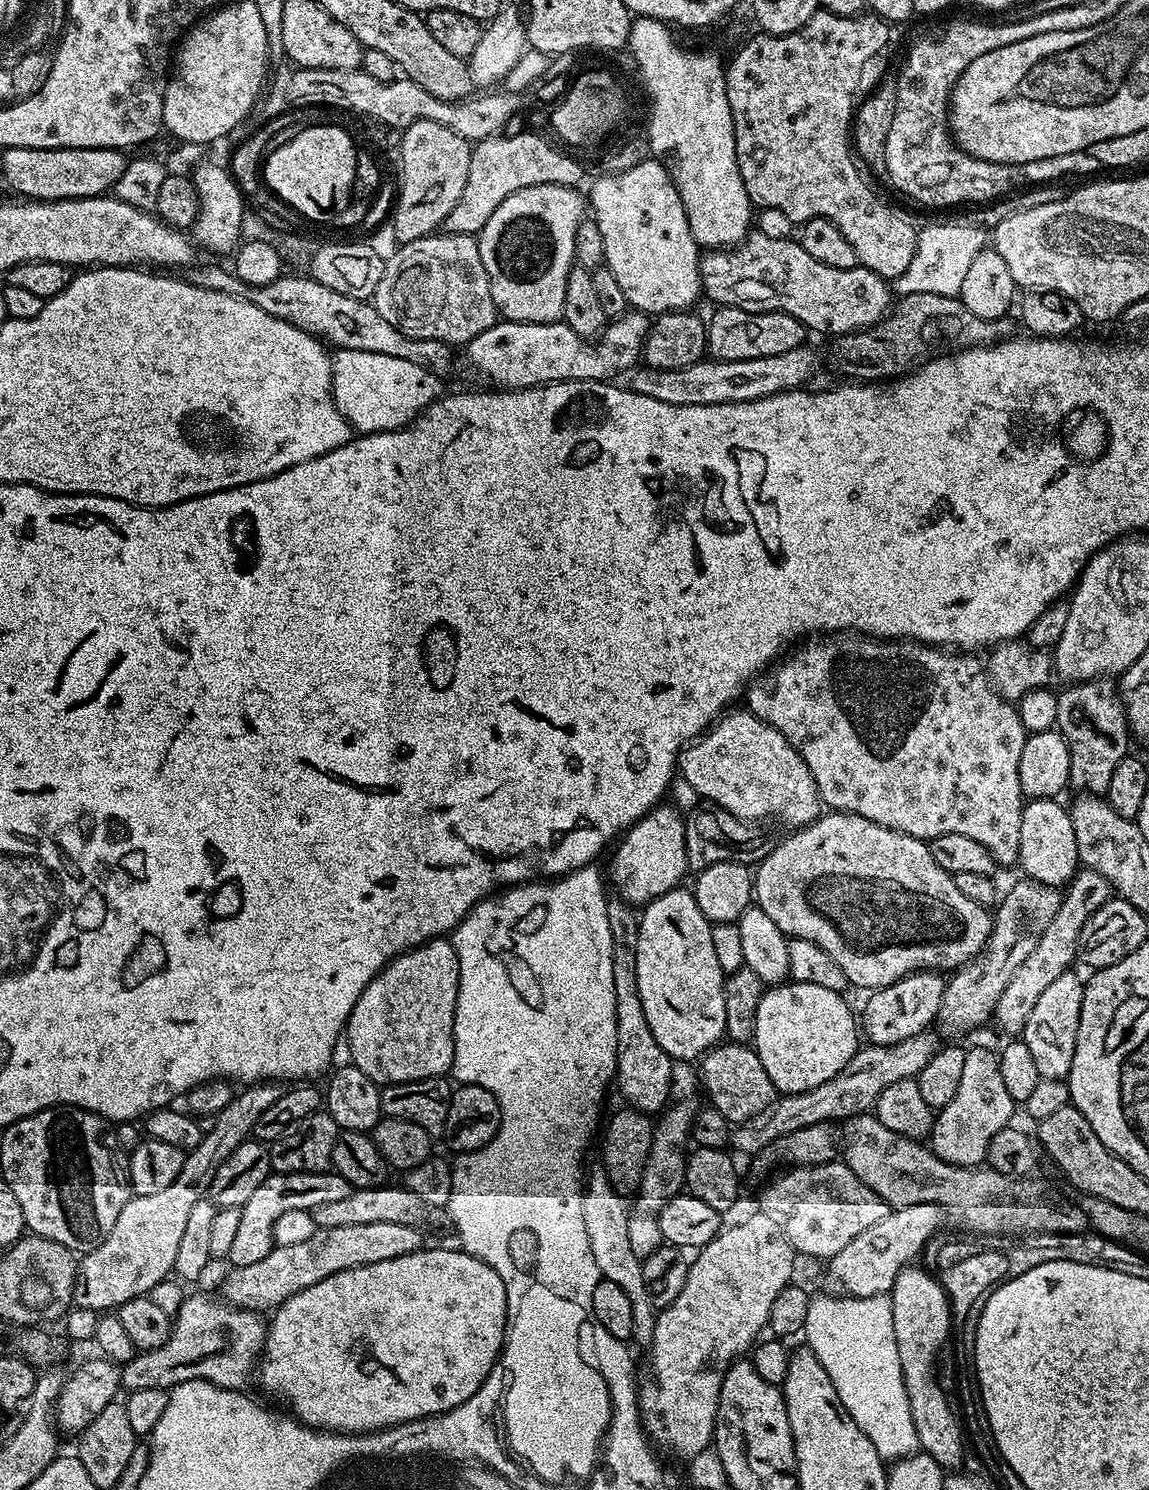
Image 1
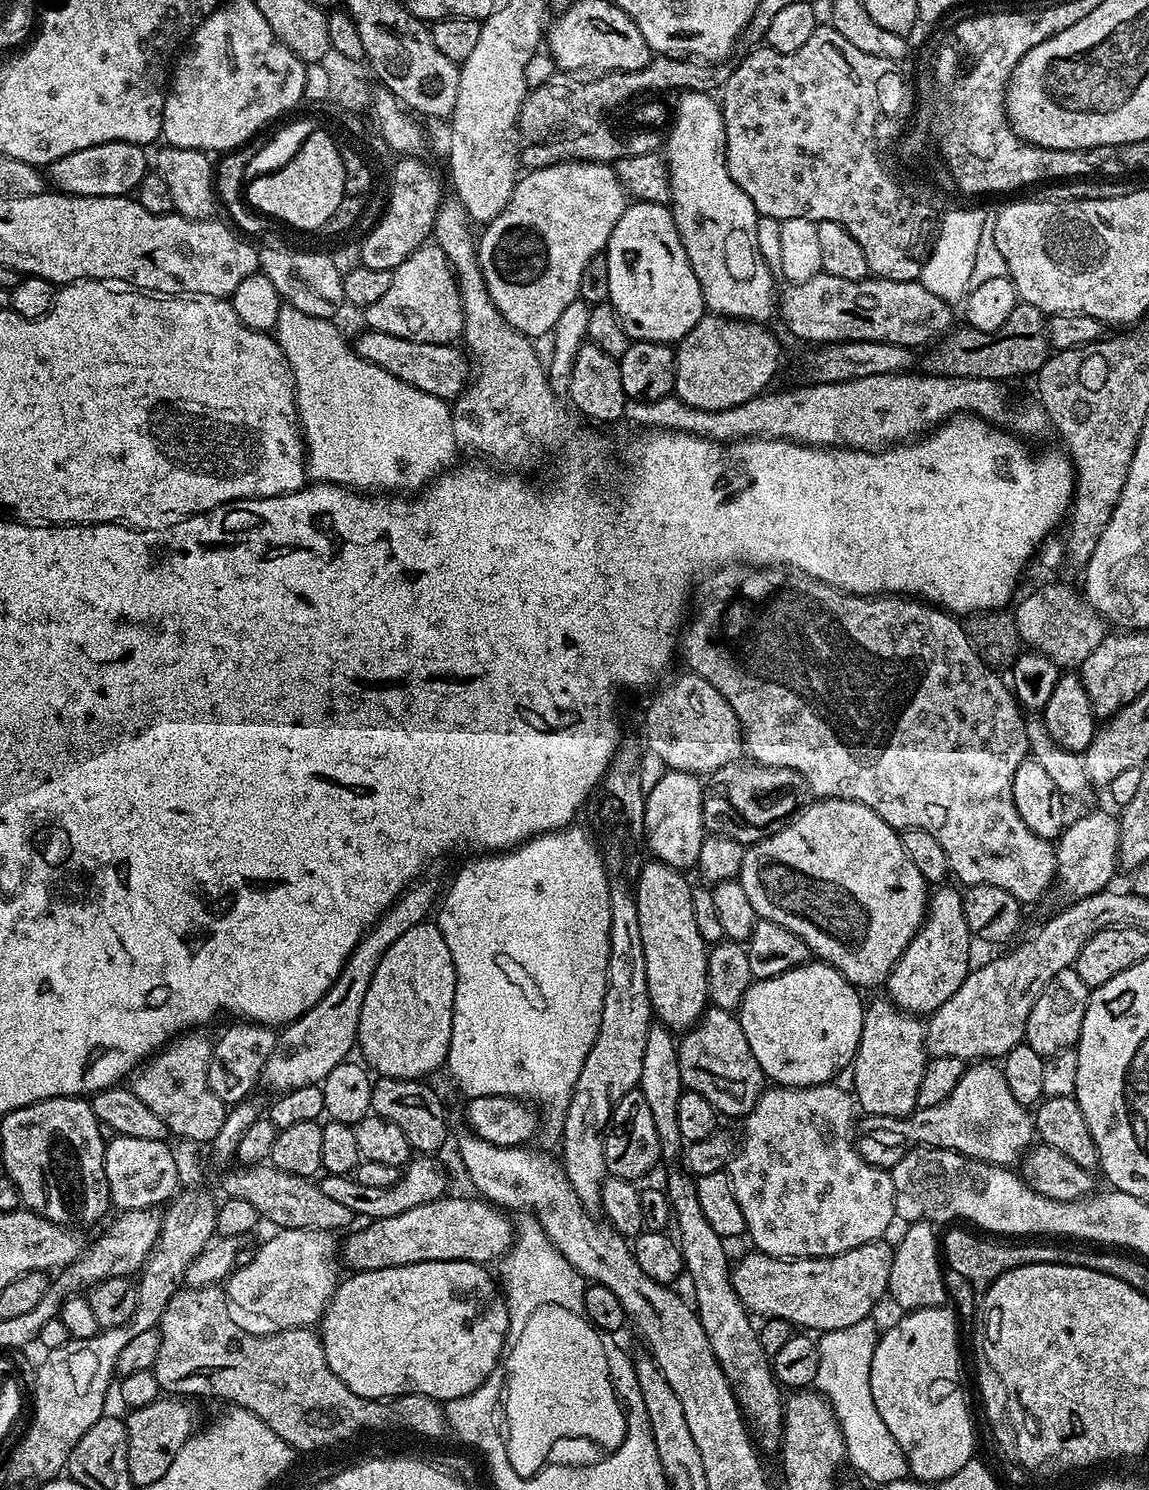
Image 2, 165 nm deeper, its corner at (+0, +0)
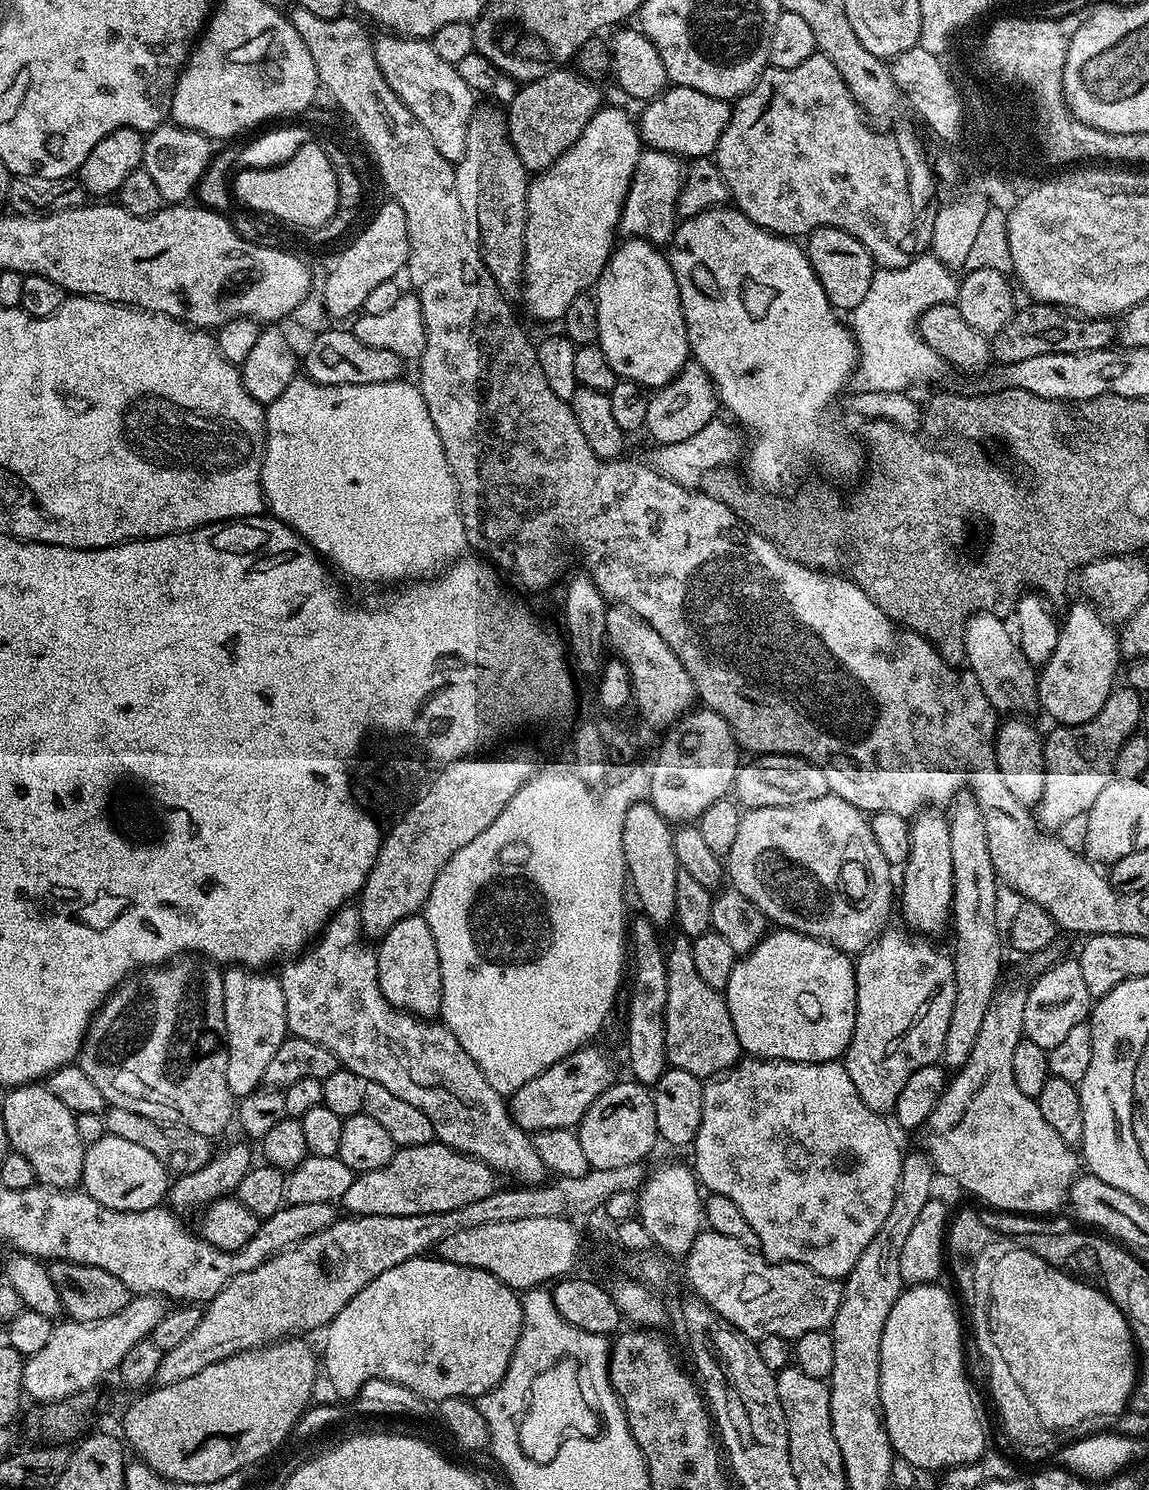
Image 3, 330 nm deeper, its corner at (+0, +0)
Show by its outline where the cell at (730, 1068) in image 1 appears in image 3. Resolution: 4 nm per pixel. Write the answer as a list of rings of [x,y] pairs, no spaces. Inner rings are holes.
[[[679,934],[673,935],[672,941],[667,941],[666,955],[664,961],[668,967],[668,981],[666,982],[666,1054],[668,1055],[668,1063],[673,1068],[681,1068],[686,1070],[690,1074],[699,1076],[701,1078],[715,1078],[722,1072],[728,1071],[728,1069],[740,1063],[742,1059],[742,1049],[738,1042],[738,1034],[734,1034],[734,1022],[730,1018],[730,1010],[728,1009],[728,1003],[724,1001],[723,995],[717,989],[706,986],[706,982],[702,982],[702,978],[698,978],[698,969],[694,966],[694,950],[692,949],[692,941],[687,936],[681,936]]]

